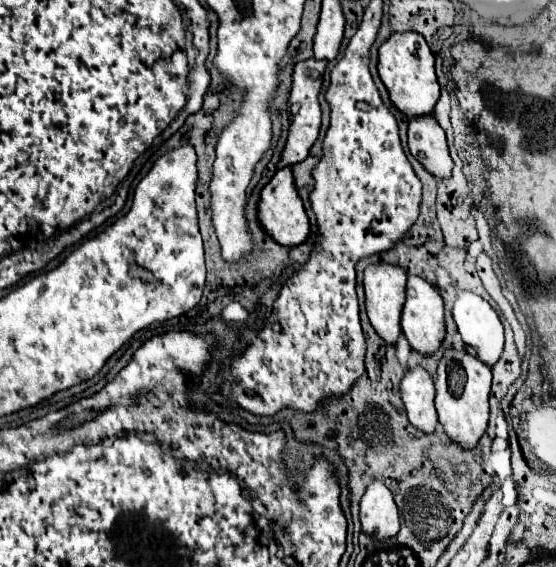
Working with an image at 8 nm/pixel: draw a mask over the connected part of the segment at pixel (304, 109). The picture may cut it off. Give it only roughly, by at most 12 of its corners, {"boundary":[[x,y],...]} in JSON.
{"boundary":[[301,60],[289,94],[291,128],[277,168],[309,156],[321,128],[327,60]]}

